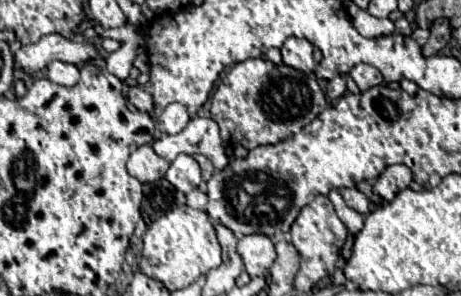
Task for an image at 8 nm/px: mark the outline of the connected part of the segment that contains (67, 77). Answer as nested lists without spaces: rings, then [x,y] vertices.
[[[52,61],[48,65],[48,79],[58,83],[58,85],[66,85],[72,87],[78,83],[80,79],[80,71],[76,65],[72,63],[64,63],[64,61]]]

